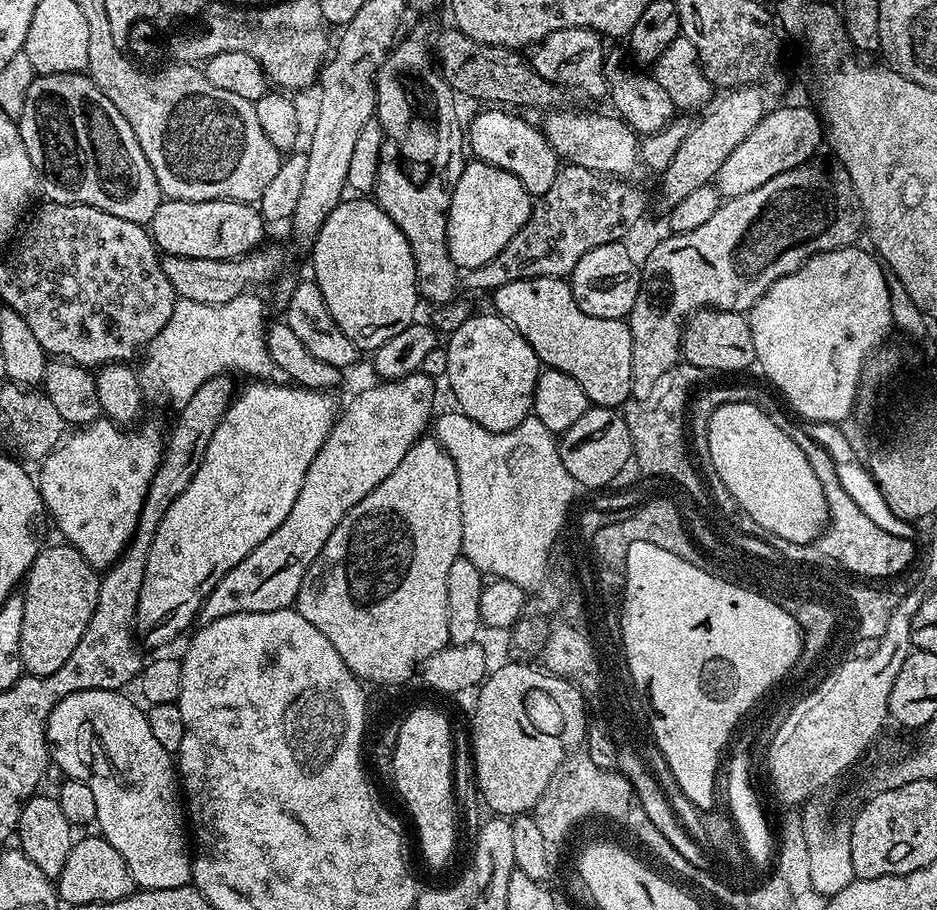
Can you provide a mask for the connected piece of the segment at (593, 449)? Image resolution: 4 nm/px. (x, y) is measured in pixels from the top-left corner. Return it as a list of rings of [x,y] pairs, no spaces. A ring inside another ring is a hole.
[[[589,406],[586,414],[559,437],[558,443],[562,466],[570,470],[570,478],[574,478],[581,489],[607,489],[611,485],[608,483],[633,459],[630,430],[623,415],[614,408]]]

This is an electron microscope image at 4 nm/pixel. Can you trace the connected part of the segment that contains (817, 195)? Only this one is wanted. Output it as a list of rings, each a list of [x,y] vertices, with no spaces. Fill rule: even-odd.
[[[809,162],[807,164],[799,164],[794,170],[786,170],[782,174],[778,174],[778,178],[770,178],[770,182],[765,182],[762,186],[758,186],[758,190],[750,190],[750,194],[742,194],[741,196],[733,196],[725,199],[718,210],[714,210],[714,214],[710,214],[707,222],[702,222],[702,226],[698,226],[695,230],[686,230],[675,234],[668,234],[665,240],[660,240],[648,252],[648,257],[642,260],[640,270],[640,285],[638,286],[638,298],[634,298],[634,306],[630,310],[630,314],[626,318],[628,329],[630,330],[630,338],[632,339],[632,396],[643,398],[655,389],[656,385],[663,380],[666,373],[670,371],[674,365],[681,363],[682,349],[680,347],[680,337],[682,329],[689,316],[693,312],[701,308],[721,308],[723,312],[743,312],[747,313],[758,302],[758,298],[762,298],[762,294],[766,294],[766,290],[770,290],[770,286],[774,286],[774,282],[778,278],[782,278],[786,274],[794,274],[794,270],[798,270],[811,256],[817,252],[829,252],[830,250],[838,250],[839,248],[847,248],[857,243],[856,235],[861,235],[862,229],[865,227],[864,211],[860,205],[858,194],[854,190],[854,186],[850,182],[850,174],[846,174],[846,170],[832,164],[816,164],[817,162]]]

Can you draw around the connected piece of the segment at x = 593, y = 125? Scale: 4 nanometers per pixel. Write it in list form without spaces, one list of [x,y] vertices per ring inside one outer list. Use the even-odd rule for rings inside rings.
[[[562,109],[547,111],[540,121],[541,132],[561,161],[618,179],[635,179],[634,176],[642,170],[639,141],[637,133],[624,120],[612,114],[586,114]]]

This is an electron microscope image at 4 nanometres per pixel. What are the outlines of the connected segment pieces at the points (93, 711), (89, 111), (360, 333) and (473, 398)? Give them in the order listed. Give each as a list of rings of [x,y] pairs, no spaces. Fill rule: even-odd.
[[[82,690],[62,698],[54,706],[54,710],[48,719],[48,750],[50,760],[53,765],[56,764],[65,773],[63,774],[69,780],[81,780],[94,790],[94,803],[97,804],[96,819],[102,822],[102,836],[126,862],[130,874],[134,878],[137,889],[146,888],[183,888],[191,881],[192,878],[192,858],[193,853],[184,845],[184,828],[186,832],[186,808],[182,803],[182,792],[178,787],[178,768],[174,763],[173,753],[162,750],[161,744],[154,738],[153,731],[150,730],[145,709],[139,703],[135,704],[132,700],[127,700],[124,694],[119,691],[111,692],[110,690]]]
[[[67,72],[37,75],[30,82],[18,123],[26,154],[30,154],[30,162],[34,162],[36,167],[39,187],[48,195],[51,203],[85,204],[106,210],[106,214],[114,214],[114,218],[126,218],[126,222],[151,225],[154,210],[158,210],[162,199],[154,170],[150,170],[150,162],[146,162],[142,146],[138,146],[134,130],[130,130],[130,122],[118,114],[118,106],[114,106],[114,102],[110,102],[110,98],[98,90],[87,74]]]
[[[345,198],[340,205],[324,219],[322,230],[312,243],[312,272],[317,286],[322,290],[322,298],[326,298],[326,306],[330,306],[330,314],[334,322],[354,342],[358,350],[374,350],[382,346],[394,334],[406,330],[416,319],[416,300],[418,301],[418,285],[416,283],[416,267],[414,254],[410,250],[410,242],[406,242],[406,234],[394,226],[390,214],[380,209],[372,198]]]
[[[474,314],[458,330],[454,330],[446,341],[448,353],[443,363],[446,366],[446,383],[452,387],[452,396],[456,399],[455,407],[466,414],[478,426],[491,432],[509,432],[514,430],[529,416],[534,398],[534,386],[538,382],[542,365],[536,357],[536,351],[518,334],[514,326],[507,324],[495,314],[480,316]]]

